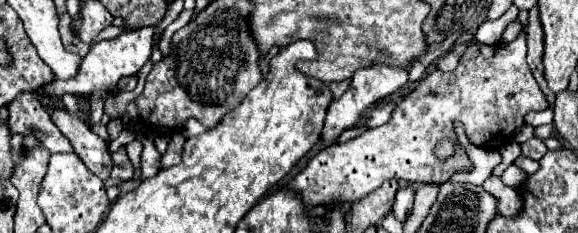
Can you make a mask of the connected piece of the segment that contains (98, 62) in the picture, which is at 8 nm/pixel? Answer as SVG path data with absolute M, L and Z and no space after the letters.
M157 26L129 30L129 32L113 38L113 40L101 40L101 42L93 44L89 54L83 58L83 62L79 66L79 72L71 80L55 80L51 84L45 84L43 88L39 88L39 92L33 92L33 96L35 98L39 98L39 96L63 96L67 92L89 96L89 94L99 92L99 90L103 90L103 92L113 90L117 86L119 78L137 74L141 70L141 66L149 60L155 30L157 30Z

